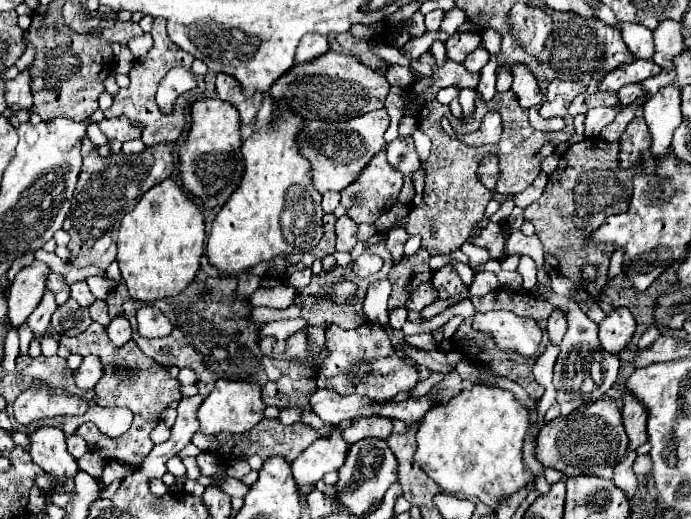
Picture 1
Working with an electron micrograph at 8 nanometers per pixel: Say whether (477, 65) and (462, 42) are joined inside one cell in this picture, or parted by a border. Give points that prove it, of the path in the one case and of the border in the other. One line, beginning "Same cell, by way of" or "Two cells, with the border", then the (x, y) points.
Two cells, with the border (463, 64), (465, 62), (465, 59), (473, 51), (475, 51), (477, 47), (480, 47), (482, 44)

